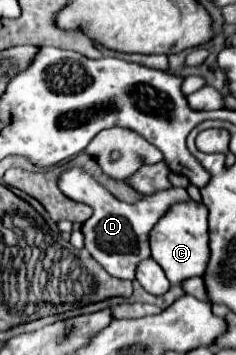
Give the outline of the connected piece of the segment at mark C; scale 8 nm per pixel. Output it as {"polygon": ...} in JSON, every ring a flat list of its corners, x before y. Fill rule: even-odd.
{"polygon":[[183,200,173,204,161,218,159,224,151,230,151,256,165,270,171,284,181,284,185,278,203,276,209,260,207,246,207,208,195,200]]}

